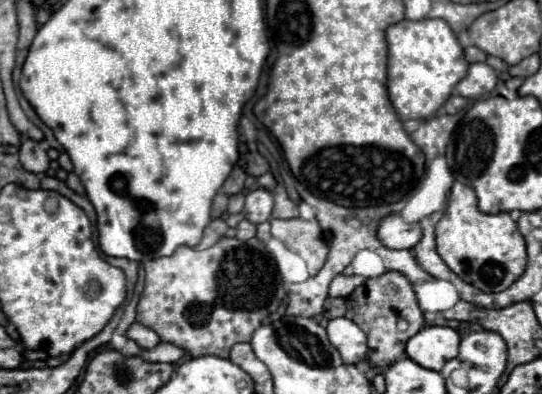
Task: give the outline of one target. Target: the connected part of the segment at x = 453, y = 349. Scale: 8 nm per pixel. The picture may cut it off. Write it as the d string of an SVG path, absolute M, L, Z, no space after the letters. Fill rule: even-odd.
M423 327L417 335L413 335L407 341L407 347L405 347L405 353L409 359L413 359L415 363L431 371L441 371L445 361L453 359L457 351L459 351L459 335L451 327Z

